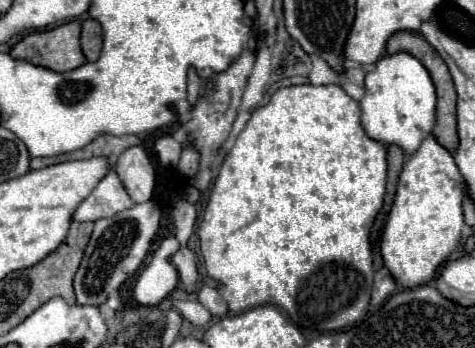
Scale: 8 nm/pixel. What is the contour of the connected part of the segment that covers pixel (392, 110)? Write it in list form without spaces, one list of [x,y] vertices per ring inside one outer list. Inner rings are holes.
[[[385,54],[375,68],[365,74],[365,96],[361,104],[361,124],[369,138],[397,144],[405,152],[415,152],[435,126],[435,86],[425,66],[411,54]]]

